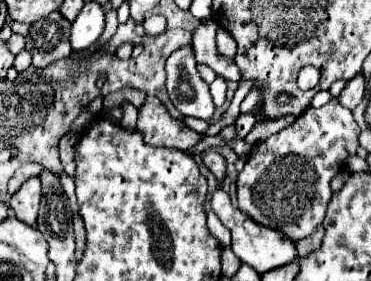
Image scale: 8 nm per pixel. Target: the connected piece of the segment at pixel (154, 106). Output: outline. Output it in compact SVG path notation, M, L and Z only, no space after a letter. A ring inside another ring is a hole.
M147 97L139 109L137 129L145 135L145 143L161 147L177 147L189 151L205 139L205 135L189 129L181 119L171 117L157 97Z

